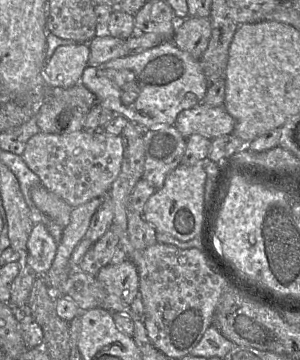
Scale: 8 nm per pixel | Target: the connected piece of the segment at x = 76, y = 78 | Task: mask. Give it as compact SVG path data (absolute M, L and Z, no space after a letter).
M88 44L59 46L43 68L43 78L50 88L69 88L80 83L88 66Z

